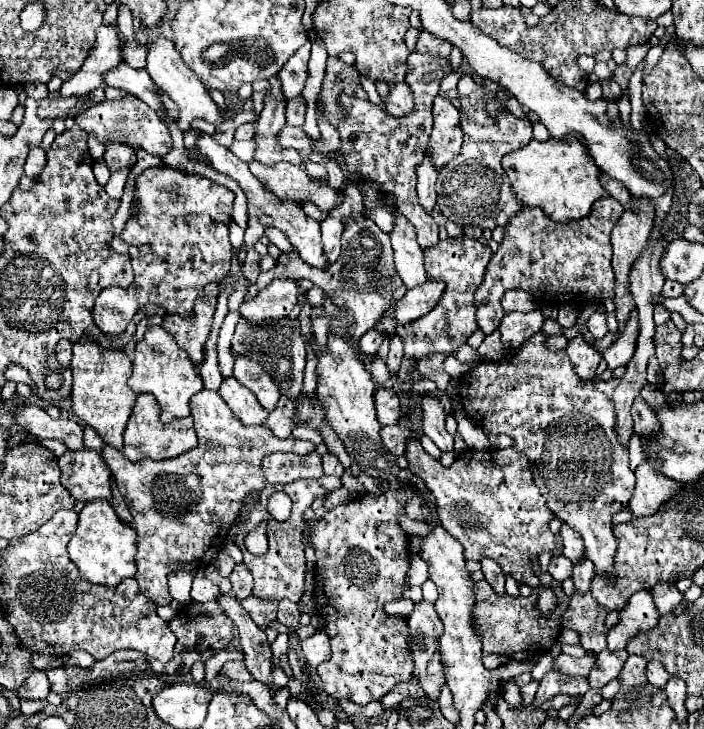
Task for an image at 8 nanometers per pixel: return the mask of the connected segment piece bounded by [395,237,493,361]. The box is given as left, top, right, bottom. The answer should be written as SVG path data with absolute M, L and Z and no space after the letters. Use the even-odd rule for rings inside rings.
M457 237L443 239L429 251L425 251L425 269L427 275L435 281L445 281L445 291L439 303L421 319L415 319L407 325L399 325L395 331L403 337L405 355L419 361L431 353L455 353L461 343L465 343L471 333L478 330L476 307L474 304L475 289L481 285L483 273L491 259L493 251L477 239Z

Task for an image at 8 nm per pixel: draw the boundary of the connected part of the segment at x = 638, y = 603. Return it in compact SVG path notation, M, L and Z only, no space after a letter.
M637 591L629 603L623 607L619 615L619 623L613 625L607 633L607 649L609 651L619 651L625 649L629 639L633 639L639 633L649 633L657 621L659 621L659 611L653 603L653 597L649 591Z

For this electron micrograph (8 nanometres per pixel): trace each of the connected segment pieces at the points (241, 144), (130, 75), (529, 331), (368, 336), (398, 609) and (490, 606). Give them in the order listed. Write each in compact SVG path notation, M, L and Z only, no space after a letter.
M253 139L251 141L233 141L233 145L231 145L233 155L237 155L241 161L247 161L247 163L253 161L255 149L257 149L257 143Z
M119 63L117 67L113 67L113 71L109 71L109 75L105 75L105 83L111 87L119 87L131 95L137 95L159 117L169 117L159 87L153 83L153 79L149 79L149 73L145 69L133 69L127 63Z
M533 309L527 313L523 313L523 311L507 313L499 325L501 341L507 347L519 347L525 339L539 333L543 323L545 323L545 317L543 317L541 309Z
M369 329L361 339L359 339L359 349L365 355L375 355L381 341L387 337L385 331L377 331L377 329Z
M399 599L385 605L384 609L388 615L407 616L414 608L414 602L410 599Z
M485 579L475 583L475 595L477 595L477 607L475 607L477 629L481 631L481 637L483 637L485 655L497 653L497 655L507 655L513 661L527 661L533 657L541 657L555 645L555 641L561 633L561 619L565 615L561 611L561 607L557 607L557 611L551 615L538 614L537 597L532 595L511 597L507 593L497 595Z

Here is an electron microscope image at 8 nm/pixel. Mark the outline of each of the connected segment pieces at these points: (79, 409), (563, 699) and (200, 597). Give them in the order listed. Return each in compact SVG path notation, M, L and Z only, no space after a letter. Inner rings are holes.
M81 337L73 343L73 391L71 391L71 403L73 413L91 425L99 437L113 445L115 449L123 447L123 429L127 425L127 419L131 415L135 393L127 387L127 379L131 375L131 359L123 349L103 349L97 341L89 337Z
M560 694L553 697L553 699L543 703L543 705L541 705L541 709L545 709L545 711L549 709L555 709L559 711L563 706L569 704L571 700L573 700L576 704L580 704L581 702L579 697L571 697L568 695Z
M195 577L193 579L193 587L191 587L191 599L205 603L205 601L213 601L219 595L219 587L215 583L211 583L205 577Z

